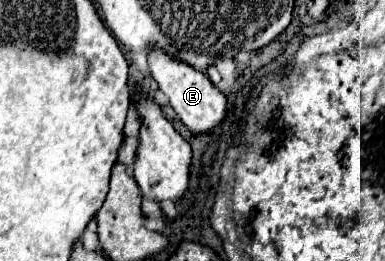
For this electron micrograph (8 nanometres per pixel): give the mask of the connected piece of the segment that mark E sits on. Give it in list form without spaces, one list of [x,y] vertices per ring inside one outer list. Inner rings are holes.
[[[161,48],[149,50],[147,64],[149,64],[153,80],[159,84],[159,90],[169,98],[171,108],[177,112],[177,116],[189,130],[207,132],[223,120],[227,110],[227,98],[211,84],[211,80],[203,72],[191,68],[187,62],[179,58],[167,56],[167,52],[163,52]]]

